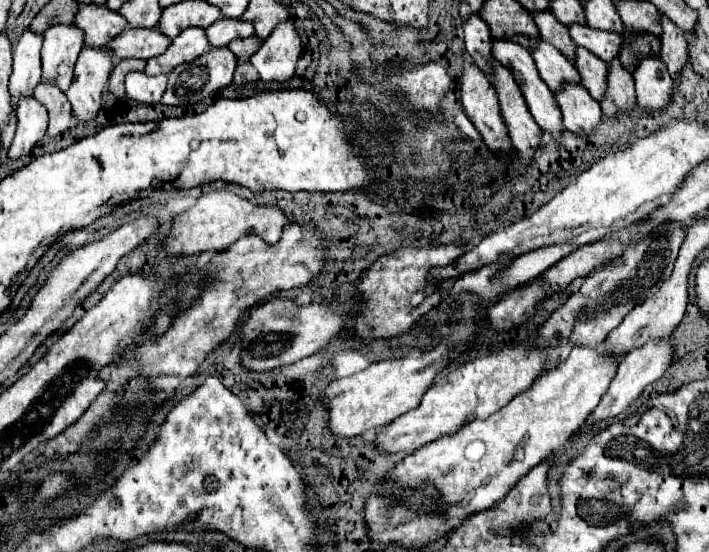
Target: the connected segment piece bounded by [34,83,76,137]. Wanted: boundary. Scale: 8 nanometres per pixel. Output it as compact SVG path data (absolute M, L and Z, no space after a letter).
M40 83L34 91L34 97L48 109L50 125L46 135L56 137L66 129L76 127L76 119L70 113L70 101L54 83Z

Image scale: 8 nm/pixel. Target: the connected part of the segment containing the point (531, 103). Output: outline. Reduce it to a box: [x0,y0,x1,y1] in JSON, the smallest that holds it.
[492,41,564,139]

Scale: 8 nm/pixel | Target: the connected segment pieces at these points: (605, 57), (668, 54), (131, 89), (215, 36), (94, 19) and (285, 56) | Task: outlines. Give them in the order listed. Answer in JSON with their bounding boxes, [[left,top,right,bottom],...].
[[568,25,622,63],[660,17,688,81],[126,73,166,105],[206,19,254,47],[74,5,126,47],[250,21,302,83]]

